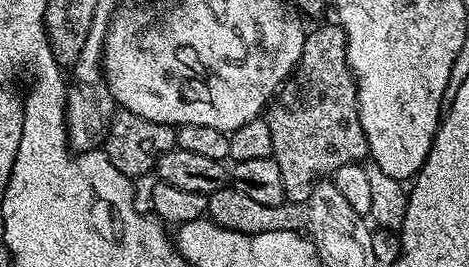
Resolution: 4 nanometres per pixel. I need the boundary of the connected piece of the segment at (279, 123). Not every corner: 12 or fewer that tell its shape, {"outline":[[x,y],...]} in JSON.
{"outline":[[307,30],[270,100],[291,203],[367,158],[346,34]]}

